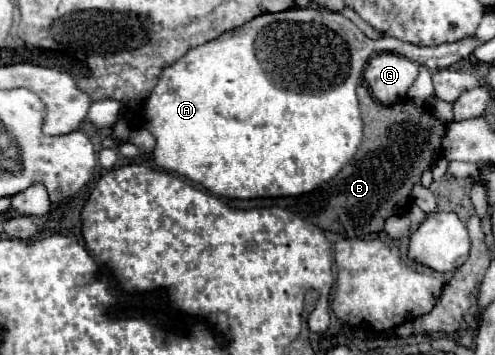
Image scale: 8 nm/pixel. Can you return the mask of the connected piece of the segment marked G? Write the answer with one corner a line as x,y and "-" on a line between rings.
379,53
365,67
365,81
383,105
407,99
407,89
419,74
418,65
397,53

